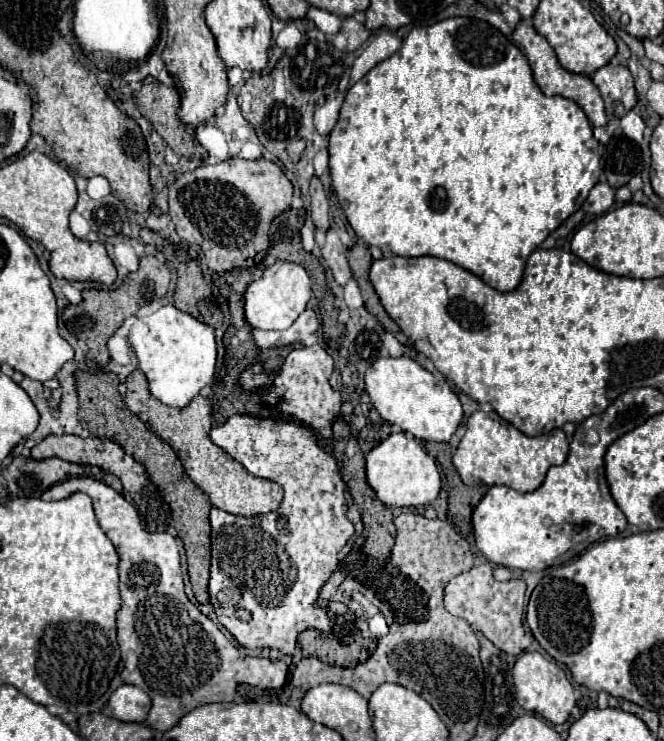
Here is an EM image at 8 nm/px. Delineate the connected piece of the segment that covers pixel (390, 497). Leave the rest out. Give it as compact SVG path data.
M393 432L387 440L367 454L367 482L377 498L387 506L425 506L431 504L441 488L441 476L435 460L407 432Z

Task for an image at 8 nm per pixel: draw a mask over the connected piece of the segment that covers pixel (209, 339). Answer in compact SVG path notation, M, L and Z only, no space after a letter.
M165 304L151 314L137 316L129 330L129 344L139 362L139 370L147 376L151 394L167 406L187 406L215 374L215 336L209 324L181 312L173 304Z

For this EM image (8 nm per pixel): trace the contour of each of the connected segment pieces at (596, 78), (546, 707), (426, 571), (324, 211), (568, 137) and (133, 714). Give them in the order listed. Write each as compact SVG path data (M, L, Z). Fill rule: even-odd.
M609 62L593 74L593 82L605 100L605 110L609 116L621 118L637 104L633 76L629 68Z
M523 652L513 668L513 682L517 688L517 698L519 704L529 710L535 712L539 716L543 716L545 720L549 720L551 724L563 724L569 714L571 708L575 706L575 696L573 696L573 686L567 680L565 672L553 662L547 660L543 654L539 652Z
M403 512L393 522L397 534L391 548L391 566L417 582L427 592L427 596L443 596L443 588L453 576L471 570L471 548L451 524L445 522L441 528L433 528L433 524L429 524L429 518L415 512Z
M317 176L311 180L309 194L311 194L311 218L313 218L313 224L315 224L317 230L327 232L329 230L329 200L327 200L323 184L321 184L321 180Z
M461 16L447 18L431 26L413 28L393 56L379 62L347 90L339 118L329 132L329 172L333 190L359 238L363 238L369 246L377 246L381 252L391 252L395 256L437 256L449 260L473 272L499 292L511 292L517 288L531 252L541 246L541 242L557 226L561 226L561 222L581 208L589 190L599 182L599 160L601 156L597 150L597 140L593 138L593 128L583 108L575 100L563 96L547 98L533 80L527 58L511 40L507 40L495 26L487 22Z
M121 684L109 696L109 708L113 710L113 716L121 722L143 722L151 708L151 700L141 688Z

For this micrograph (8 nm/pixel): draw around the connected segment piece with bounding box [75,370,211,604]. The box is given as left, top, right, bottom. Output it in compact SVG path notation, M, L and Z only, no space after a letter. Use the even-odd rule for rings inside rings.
M77 370L75 386L77 386L77 394L79 394L79 422L91 434L99 434L99 438L103 438L103 440L113 440L113 442L121 444L121 448L125 448L125 452L129 452L129 456L133 456L139 464L143 464L145 470L149 472L149 478L161 490L165 502L171 506L173 526L179 532L183 546L185 546L193 594L199 604L207 604L209 602L207 582L209 582L209 560L211 560L211 540L209 540L211 502L209 502L209 496L205 492L201 492L201 488L197 488L193 484L193 480L185 474L173 448L165 440L157 438L135 414L129 412L129 408L125 406L121 394L117 390L117 386L119 386L117 374L101 372L101 370L99 372Z

